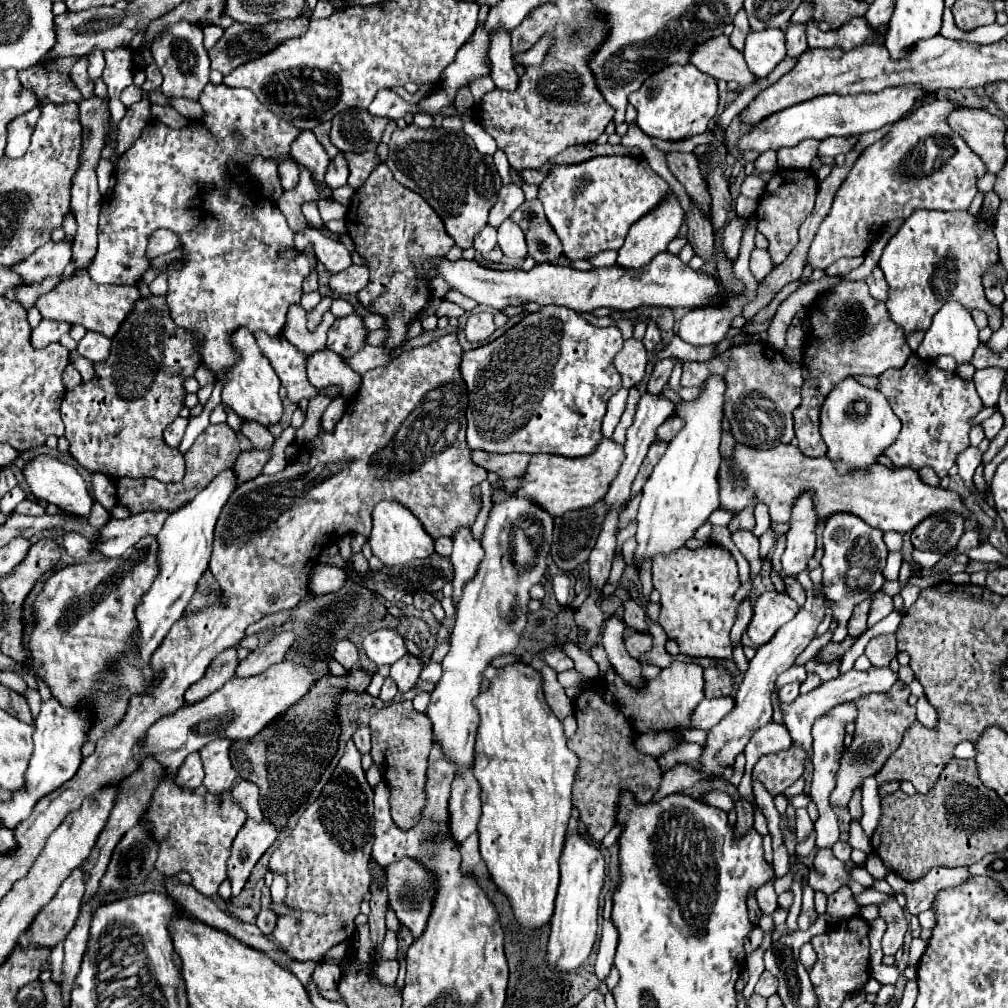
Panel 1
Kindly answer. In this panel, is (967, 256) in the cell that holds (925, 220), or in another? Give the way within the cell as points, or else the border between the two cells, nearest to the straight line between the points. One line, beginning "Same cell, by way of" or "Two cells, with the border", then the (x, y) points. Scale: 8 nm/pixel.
Same cell, by way of (920, 241), (953, 243)

